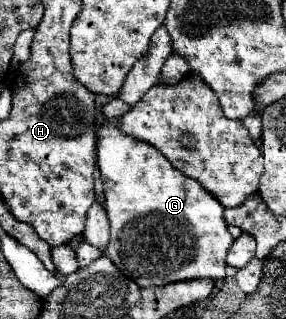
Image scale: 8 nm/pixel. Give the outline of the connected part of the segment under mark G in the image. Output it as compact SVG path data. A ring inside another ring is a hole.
M115 120L105 122L97 134L97 158L103 178L105 208L111 220L111 240L105 256L109 256L123 274L133 278L141 288L165 286L169 282L195 278L225 278L225 254L233 244L233 236L229 234L227 222L223 218L225 208L213 194L203 190L203 186L189 176L175 170L155 146L121 134ZM173 248L177 248L177 260L171 258Z

